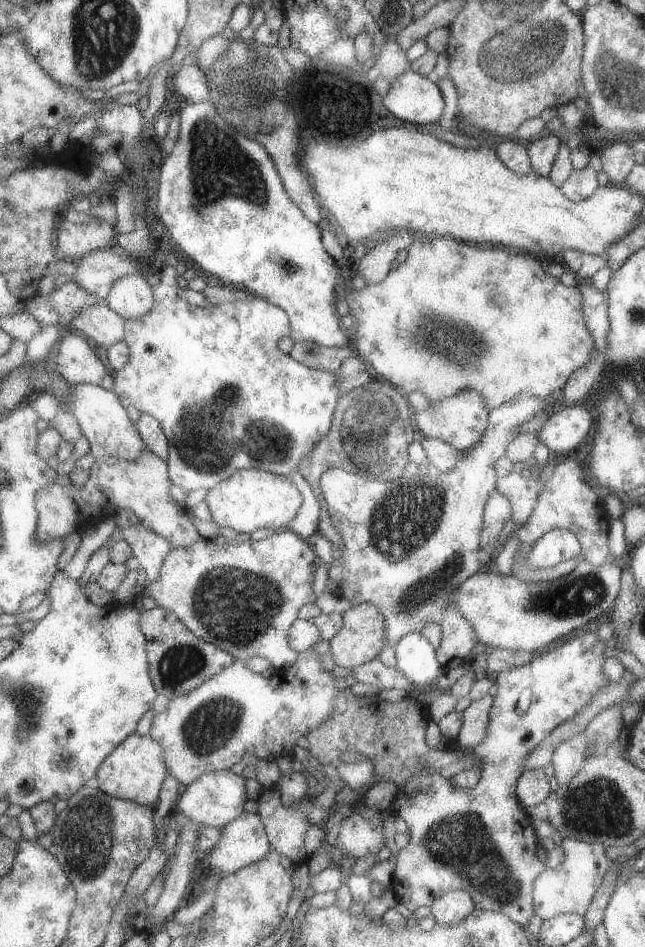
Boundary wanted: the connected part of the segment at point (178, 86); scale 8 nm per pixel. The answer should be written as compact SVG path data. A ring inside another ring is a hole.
M184 64L174 76L175 92L190 103L202 103L212 98L209 79L205 71L195 64Z

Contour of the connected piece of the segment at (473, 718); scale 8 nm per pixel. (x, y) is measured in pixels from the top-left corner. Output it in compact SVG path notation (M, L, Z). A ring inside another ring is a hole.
M489 693L471 705L463 713L463 729L458 736L458 745L466 748L475 747L485 737L489 712L493 705L493 696Z

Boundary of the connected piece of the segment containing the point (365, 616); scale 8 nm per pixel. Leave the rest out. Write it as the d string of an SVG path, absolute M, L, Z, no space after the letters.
M363 603L359 606L353 606L344 614L344 618L344 630L331 641L331 654L335 663L340 667L354 669L376 660L378 655L388 646L384 614L374 604Z

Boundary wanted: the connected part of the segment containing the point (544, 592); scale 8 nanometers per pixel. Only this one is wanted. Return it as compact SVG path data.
M578 559L578 564L573 572L570 572L568 576L550 580L550 582L522 582L512 574L504 575L500 572L482 570L452 594L452 604L456 606L457 610L464 612L466 619L470 620L473 629L481 638L482 644L495 649L540 652L567 638L572 630L582 628L588 622L596 620L606 610L610 612L619 594L622 572L619 566L611 562L607 561L600 566L594 566L587 559Z

